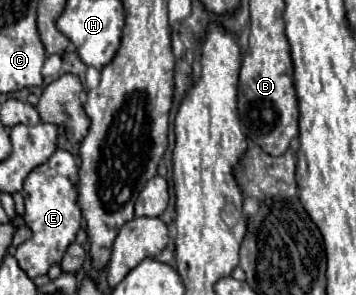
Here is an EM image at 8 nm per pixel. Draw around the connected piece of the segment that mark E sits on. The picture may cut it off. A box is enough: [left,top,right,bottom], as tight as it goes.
[16,149,82,279]

